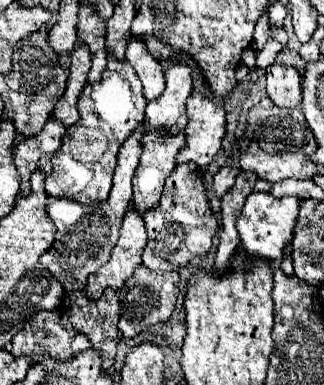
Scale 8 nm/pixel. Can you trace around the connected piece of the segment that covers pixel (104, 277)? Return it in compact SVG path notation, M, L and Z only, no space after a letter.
M129 209L125 213L121 235L117 245L111 251L111 259L99 269L99 273L93 273L89 277L89 283L85 287L87 295L91 299L99 299L103 289L121 289L127 277L141 265L141 253L147 245L147 229L145 221L139 211Z

